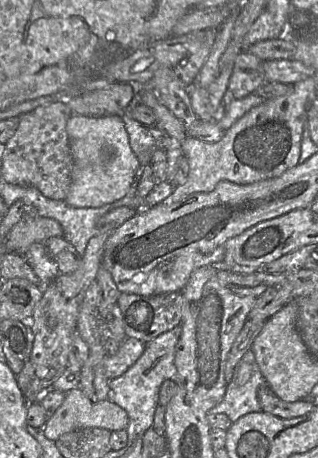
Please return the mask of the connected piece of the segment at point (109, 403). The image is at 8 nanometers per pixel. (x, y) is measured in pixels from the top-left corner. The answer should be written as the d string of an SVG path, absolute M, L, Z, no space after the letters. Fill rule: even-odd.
M78 387L65 394L63 404L43 427L44 435L54 442L68 432L98 427L110 432L126 430L127 412L111 399L92 402Z

